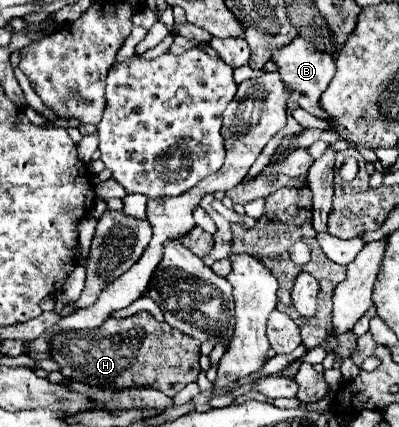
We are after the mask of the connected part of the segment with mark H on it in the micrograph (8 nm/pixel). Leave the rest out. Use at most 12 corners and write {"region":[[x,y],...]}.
{"region":[[149,312],[63,330],[51,360],[111,390],[197,382],[201,342]]}

